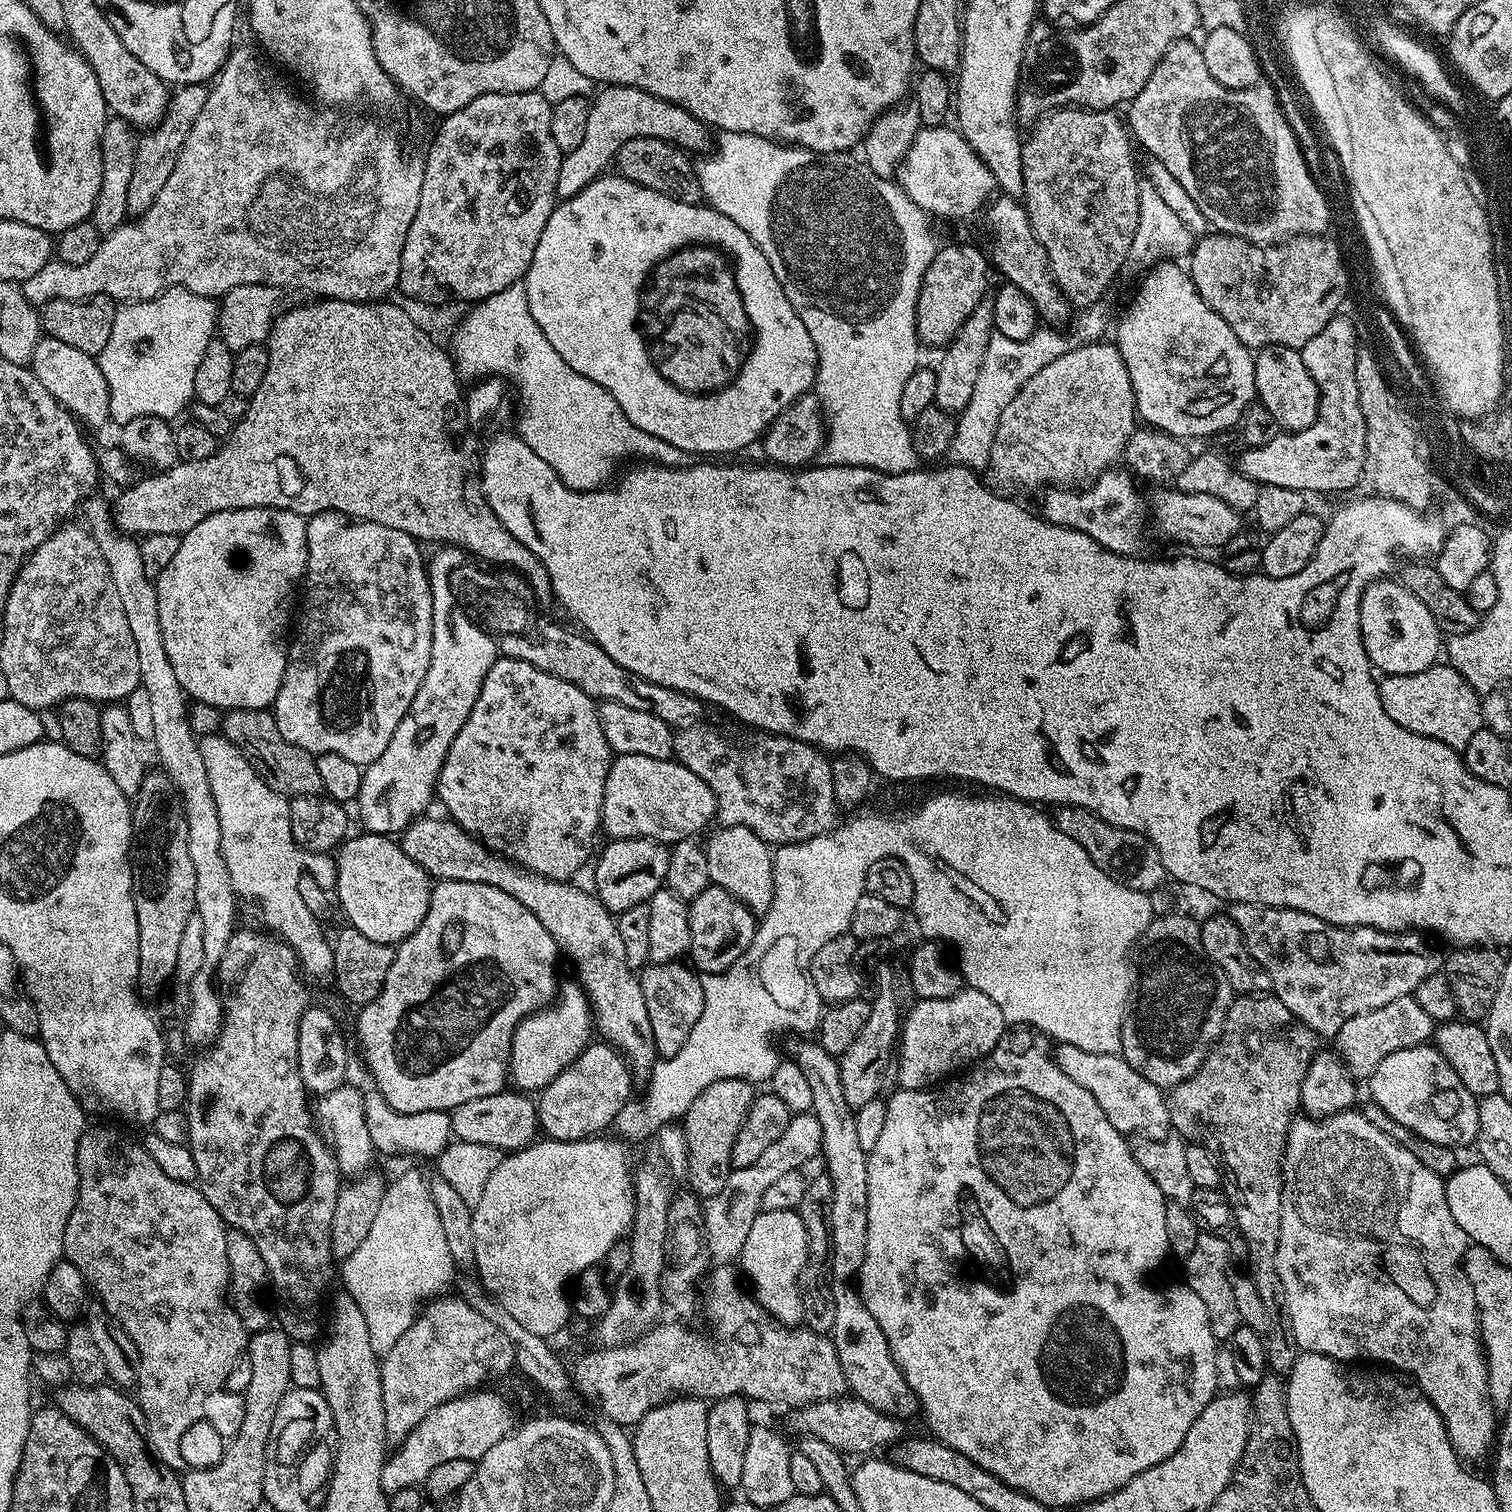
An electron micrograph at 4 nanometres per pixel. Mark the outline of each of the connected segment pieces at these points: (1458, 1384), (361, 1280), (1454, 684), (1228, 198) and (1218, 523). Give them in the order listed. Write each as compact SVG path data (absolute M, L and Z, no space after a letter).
M1349 1110L1323 1119L1300 1119L1293 1119L1292 1125L1288 1128L1288 1140L1284 1143L1282 1218L1276 1255L1280 1295L1284 1301L1288 1324L1292 1327L1296 1339L1297 1349L1300 1352L1313 1352L1345 1362L1381 1360L1384 1363L1381 1365L1411 1378L1416 1387L1424 1393L1425 1398L1438 1410L1450 1434L1450 1442L1460 1455L1461 1461L1482 1459L1487 1452L1489 1455L1497 1439L1498 1412L1492 1407L1492 1399L1488 1397L1488 1367L1484 1361L1484 1346L1480 1343L1480 1319L1476 1313L1474 1290L1466 1278L1462 1263L1470 1247L1470 1241L1462 1226L1454 1222L1454 1217L1450 1215L1450 1206L1446 1206L1445 1177L1434 1174L1434 1170L1426 1170L1426 1166L1422 1166L1422 1162L1418 1162L1418 1158L1414 1158L1410 1150L1382 1134L1378 1126L1366 1122L1363 1111Z
M416 1176L413 1180L396 1179L385 1187L378 1215L366 1234L366 1239L348 1256L343 1264L342 1278L345 1291L363 1308L388 1308L388 1312L408 1312L408 1316L384 1316L384 1320L415 1320L418 1309L432 1296L453 1283L456 1267L450 1255L446 1234L440 1228L438 1212L432 1205L429 1185Z
M1437 662L1418 674L1385 675L1379 681L1382 708L1398 726L1410 730L1414 734L1422 734L1426 738L1434 738L1438 742L1446 742L1446 746L1462 750L1478 734L1478 730L1485 727L1484 706L1481 697L1464 681L1457 668L1447 662Z
M1189 38L1174 42L1170 46L1170 50L1166 50L1166 54L1158 62L1158 66L1154 66L1154 74L1150 74L1150 82L1146 82L1146 86L1142 86L1142 90L1127 105L1126 124L1135 143L1139 147L1141 144L1149 152L1147 155L1151 159L1162 162L1162 166L1166 166L1166 170L1170 170L1170 174L1174 174L1174 178L1178 178L1178 183L1186 189L1186 194L1190 194L1190 198L1194 198L1194 202L1198 202L1198 210L1202 210L1202 214L1216 232L1241 236L1242 239L1248 240L1252 244L1275 244L1293 236L1318 236L1327 233L1330 228L1329 197L1317 186L1316 179L1310 174L1300 149L1300 143L1294 138L1294 130L1290 130L1290 126L1282 114L1275 92L1222 86L1222 82L1218 82L1206 66L1203 47L1197 41L1195 44L1194 41L1195 39Z
M1160 486L1150 496L1150 520L1168 540L1177 540L1180 544L1189 544L1189 549L1217 548L1223 549L1235 535L1242 532L1241 513L1230 507L1222 498L1214 498L1214 494L1186 494L1179 492L1174 486Z

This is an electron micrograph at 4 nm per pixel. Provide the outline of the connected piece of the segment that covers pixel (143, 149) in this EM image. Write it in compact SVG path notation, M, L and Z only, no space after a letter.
M186 84L177 87L168 97L168 109L164 117L137 139L134 174L130 177L130 187L126 197L129 217L141 216L143 212L150 210L150 206L154 206L154 198L158 198L166 178L170 178L170 174L174 171L178 154L182 154L186 134L190 134L190 126L194 126L198 110L206 106L208 90L208 84Z

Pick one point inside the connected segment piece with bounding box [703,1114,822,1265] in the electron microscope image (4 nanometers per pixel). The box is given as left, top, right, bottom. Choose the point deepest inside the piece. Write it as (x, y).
(728, 1216)

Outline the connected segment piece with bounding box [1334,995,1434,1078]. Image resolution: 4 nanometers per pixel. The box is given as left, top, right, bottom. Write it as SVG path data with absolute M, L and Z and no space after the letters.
M1411 995L1394 998L1394 1002L1386 1002L1386 1006L1378 1006L1347 1020L1335 1034L1334 1048L1353 1077L1369 1078L1387 1055L1408 1047L1427 1045L1433 1036L1434 1022L1430 1014L1426 1014L1426 1010L1418 1006L1415 995Z

